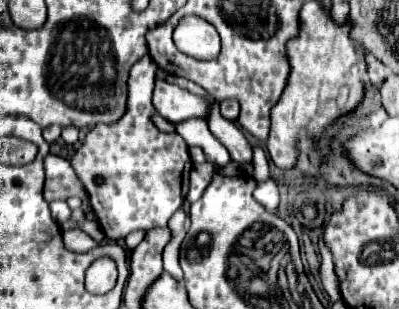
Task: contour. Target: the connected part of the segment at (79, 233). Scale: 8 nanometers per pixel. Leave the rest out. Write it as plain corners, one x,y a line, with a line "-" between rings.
80,228
66,230
64,232
64,244
68,250
74,250
74,252
88,252
88,250
96,248
96,242

